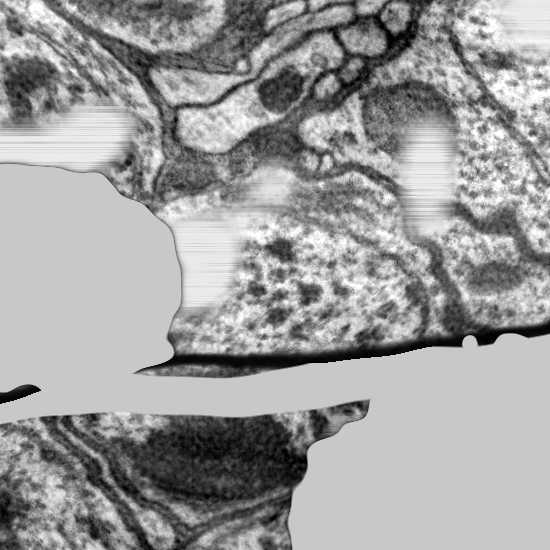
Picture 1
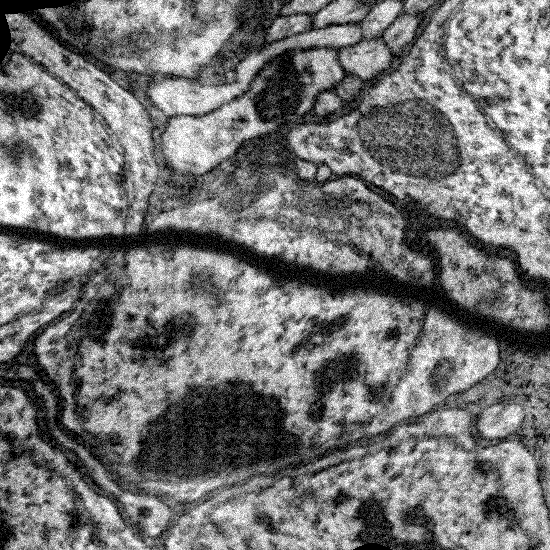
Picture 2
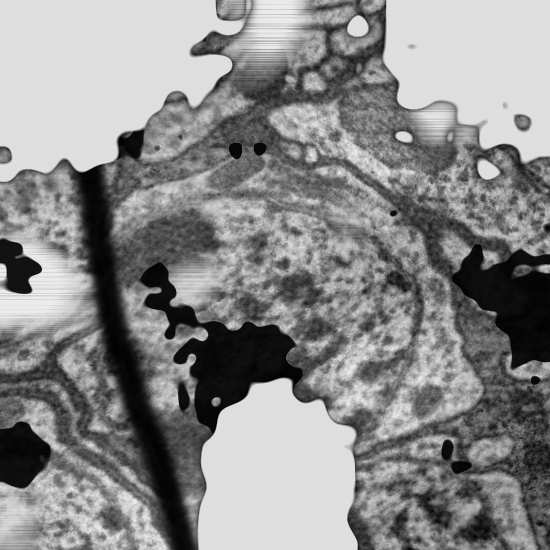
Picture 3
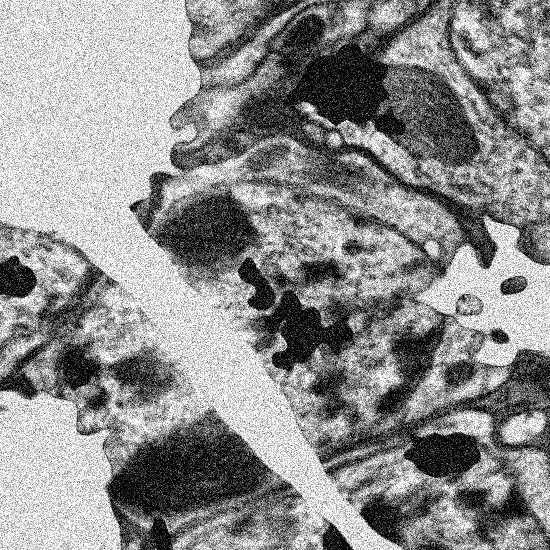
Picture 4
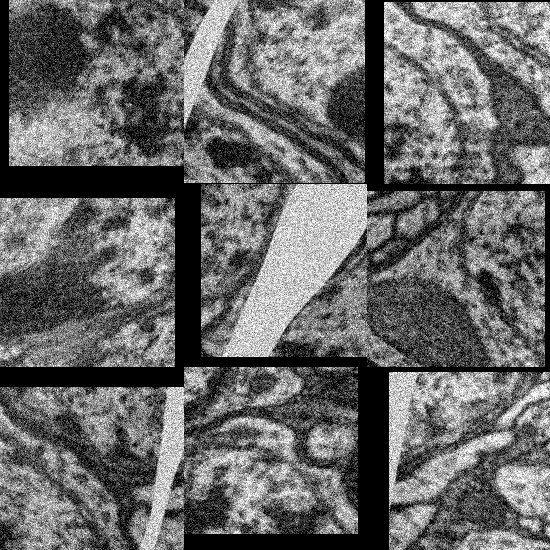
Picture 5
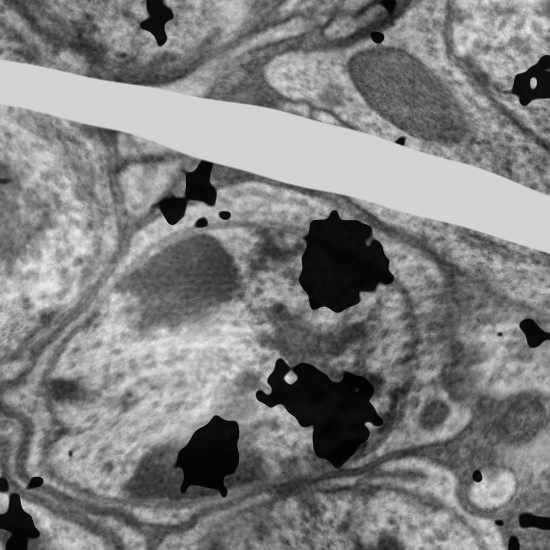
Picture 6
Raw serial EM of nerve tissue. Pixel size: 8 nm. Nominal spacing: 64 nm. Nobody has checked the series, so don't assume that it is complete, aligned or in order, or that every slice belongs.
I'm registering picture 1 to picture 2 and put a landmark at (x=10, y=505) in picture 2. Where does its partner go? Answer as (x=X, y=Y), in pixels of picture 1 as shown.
(x=7, y=491)

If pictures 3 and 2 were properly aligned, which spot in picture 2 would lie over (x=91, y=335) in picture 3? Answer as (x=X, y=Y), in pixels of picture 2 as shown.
(x=64, y=317)

